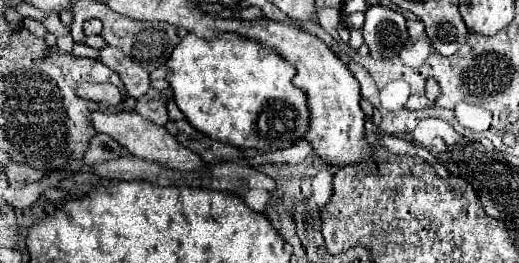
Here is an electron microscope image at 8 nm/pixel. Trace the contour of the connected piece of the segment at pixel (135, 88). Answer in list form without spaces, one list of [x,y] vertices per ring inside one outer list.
[[[113,46],[103,48],[99,54],[99,60],[121,76],[127,88],[127,94],[131,98],[141,98],[149,90],[149,84],[151,84],[149,72],[139,64],[135,64],[131,58],[127,58],[123,52],[119,52],[119,48],[113,48]]]

